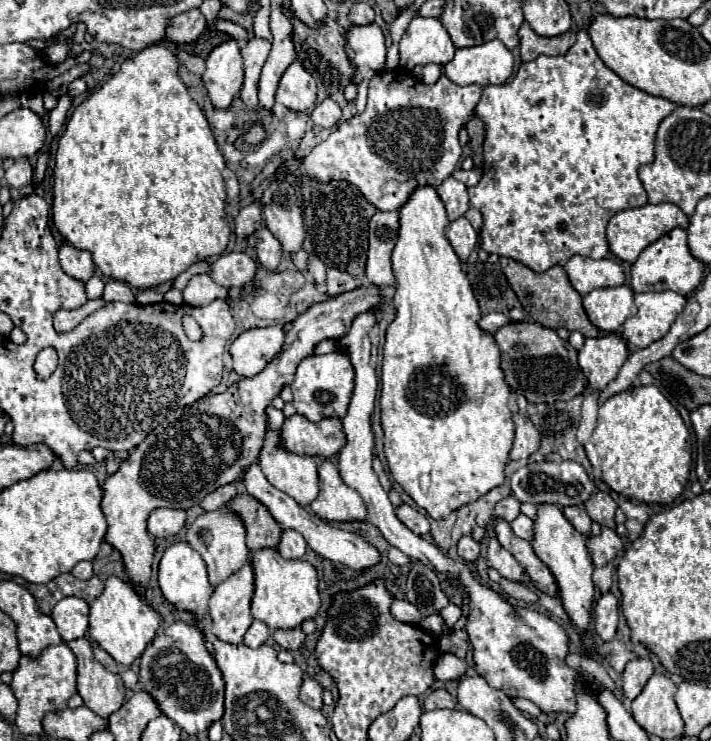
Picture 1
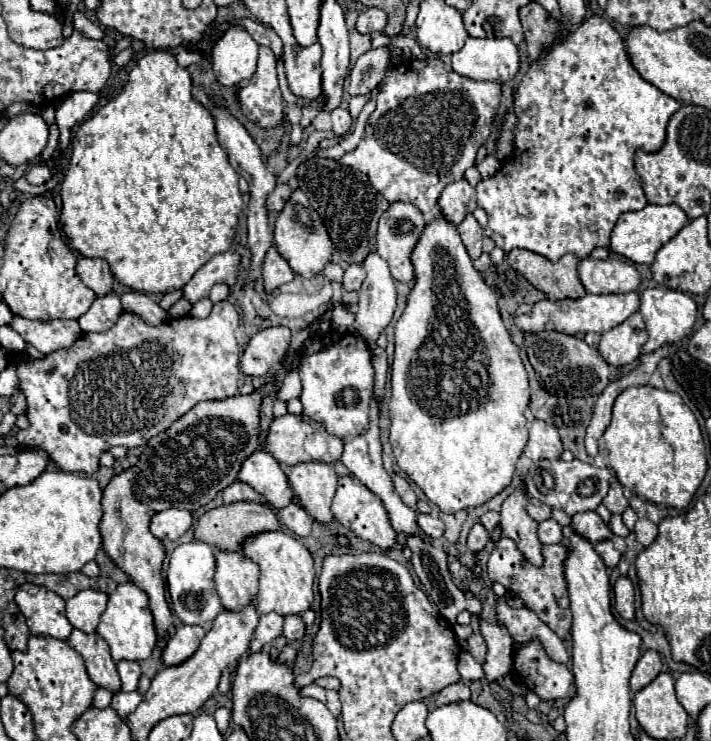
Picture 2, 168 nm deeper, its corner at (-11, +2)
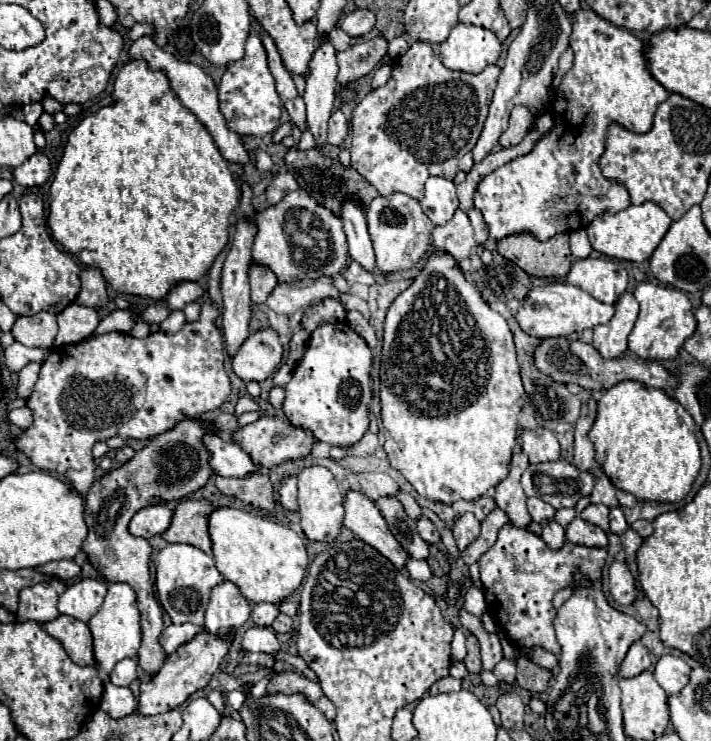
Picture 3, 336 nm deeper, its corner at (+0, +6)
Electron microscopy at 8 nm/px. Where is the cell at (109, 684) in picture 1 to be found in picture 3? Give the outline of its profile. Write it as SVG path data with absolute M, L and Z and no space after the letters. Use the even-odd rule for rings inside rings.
M60 614L56 620L44 624L42 628L64 646L66 654L78 666L94 666L94 668L98 666L96 658L94 658L92 634L84 622Z

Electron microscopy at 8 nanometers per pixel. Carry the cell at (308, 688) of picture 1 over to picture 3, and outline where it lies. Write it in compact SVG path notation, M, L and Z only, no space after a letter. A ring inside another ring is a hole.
M280 672L276 678L270 680L268 692L270 692L270 694L278 694L278 692L282 692L282 694L298 694L298 692L300 692L300 694L308 696L308 700L312 700L312 704L316 704L316 708L322 710L330 722L332 722L334 716L336 716L336 708L334 708L334 704L324 696L320 684L308 680L308 678L302 676L302 674L296 674L296 672Z

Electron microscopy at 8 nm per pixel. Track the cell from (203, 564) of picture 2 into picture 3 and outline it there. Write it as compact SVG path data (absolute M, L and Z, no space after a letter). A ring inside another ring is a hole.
M166 544L158 552L156 564L156 590L162 608L168 612L174 624L192 622L204 626L204 610L210 598L210 588L220 584L224 576L216 570L214 558L190 544Z

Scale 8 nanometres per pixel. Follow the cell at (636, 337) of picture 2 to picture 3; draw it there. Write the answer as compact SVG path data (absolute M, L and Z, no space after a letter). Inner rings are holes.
M632 294L620 296L616 302L616 314L610 322L594 328L592 346L602 358L616 358L628 350L628 336L638 318L638 302Z

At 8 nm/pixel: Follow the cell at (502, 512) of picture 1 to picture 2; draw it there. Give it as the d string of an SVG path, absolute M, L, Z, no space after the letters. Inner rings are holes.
M535 498L529 500L529 504L527 504L527 512L529 512L529 516L535 518L537 522L543 522L543 520L549 520L549 518L551 518L551 508L549 508L547 504L535 500Z

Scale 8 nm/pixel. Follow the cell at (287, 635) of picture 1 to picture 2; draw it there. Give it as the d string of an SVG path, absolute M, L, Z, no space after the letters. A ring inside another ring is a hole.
M285 616L283 634L287 640L299 640L305 634L305 624L299 616Z

